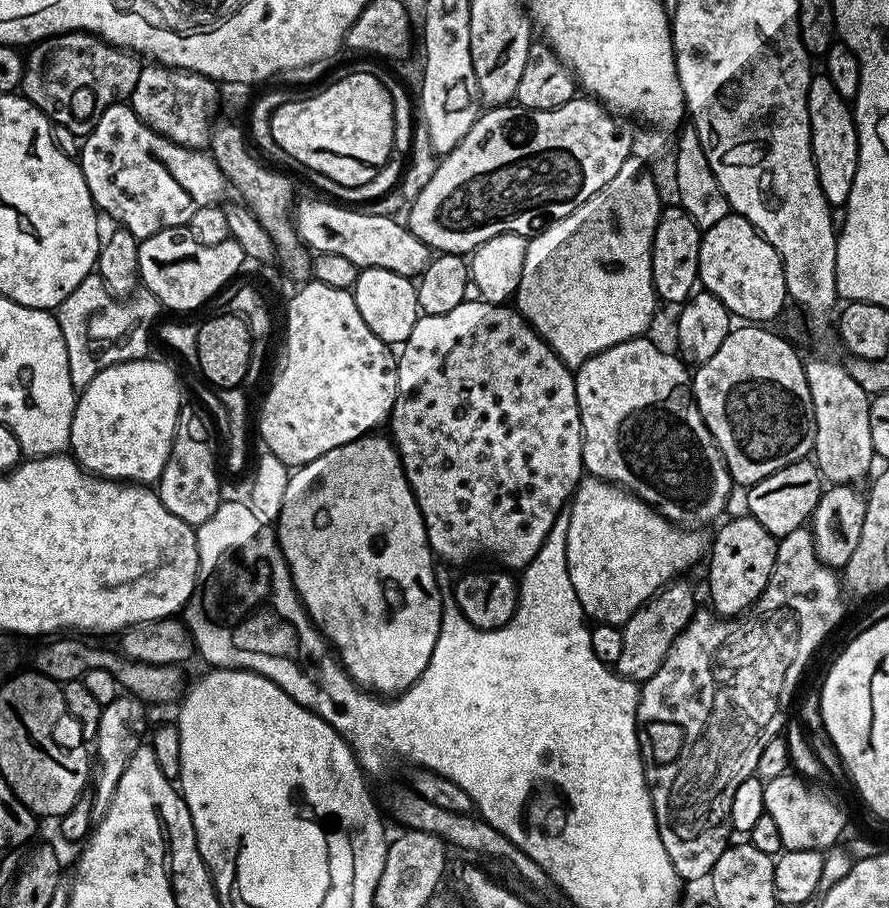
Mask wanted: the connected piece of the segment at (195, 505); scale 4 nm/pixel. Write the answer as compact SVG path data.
M181 403L170 458L158 481L160 501L166 506L166 510L170 510L170 514L178 514L182 522L195 526L206 522L206 518L210 518L210 514L218 510L221 504L221 481L222 476L216 473L216 452L212 449L212 432L208 429L203 414L192 404Z

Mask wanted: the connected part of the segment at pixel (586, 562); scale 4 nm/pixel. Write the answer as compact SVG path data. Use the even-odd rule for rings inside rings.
M588 476L581 479L579 486L572 494L570 501L570 507L567 509L568 517L570 518L570 530L566 530L566 562L568 563L568 569L570 570L570 582L574 582L574 594L578 594L578 602L582 602L582 610L584 615L588 617L589 621L598 624L615 624L617 626L623 626L623 624L632 617L635 612L644 605L645 602L652 599L657 592L666 584L673 583L684 571L687 570L691 564L696 564L705 559L706 549L709 547L710 540L705 533L700 530L689 530L679 527L668 520L661 512L657 512L656 509L644 500L639 500L636 496L632 495L627 488L621 488L619 484L611 484L605 480L600 480L597 476Z

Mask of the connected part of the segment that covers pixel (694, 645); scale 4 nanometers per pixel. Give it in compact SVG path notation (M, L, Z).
M805 526L794 530L790 534L779 537L770 582L766 582L766 590L762 590L758 599L739 616L725 618L716 615L711 610L705 610L705 612L697 610L692 616L692 621L682 630L682 634L678 634L674 646L670 646L662 666L658 666L658 674L654 674L649 680L640 684L636 729L638 730L640 753L644 759L644 773L652 795L656 821L662 834L662 846L666 846L666 854L670 854L670 862L674 862L674 870L680 875L681 881L700 880L703 876L704 879L711 877L714 862L718 862L718 858L722 858L722 854L730 847L728 836L733 835L730 806L734 802L734 794L738 790L738 786L742 786L742 782L746 782L746 778L750 778L755 773L758 757L761 756L766 742L770 742L770 738L781 735L780 727L784 724L788 703L791 702L792 695L796 692L796 683L799 682L800 675L803 674L804 667L808 664L808 659L815 654L816 647L839 626L840 619L844 616L844 596L846 597L846 592L842 587L842 580L837 569L828 567L818 558L811 527Z

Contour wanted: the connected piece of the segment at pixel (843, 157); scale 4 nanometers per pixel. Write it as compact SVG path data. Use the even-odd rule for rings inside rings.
M816 74L813 75L808 91L808 113L814 166L818 170L818 186L822 186L822 194L826 194L828 204L847 205L850 186L854 186L854 174L858 170L858 134L853 109L849 101L838 94L838 90L834 90L834 82L830 82L828 76Z

